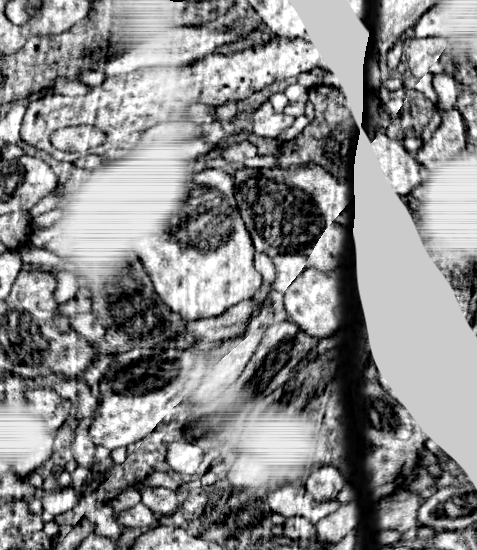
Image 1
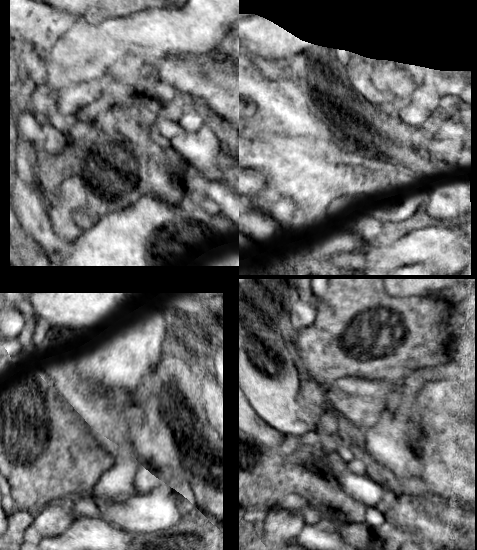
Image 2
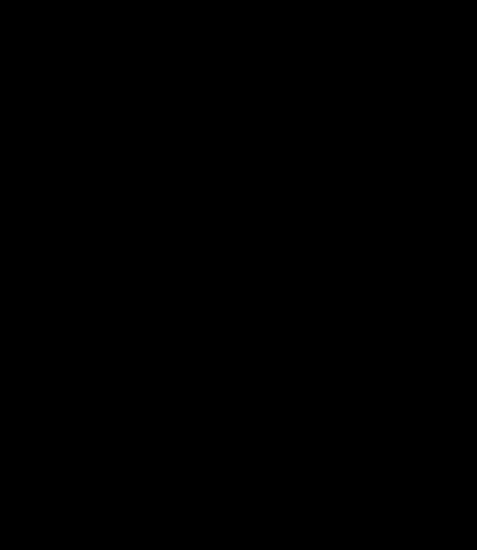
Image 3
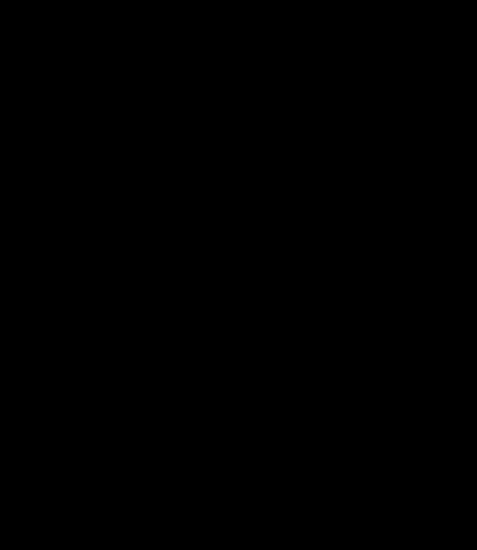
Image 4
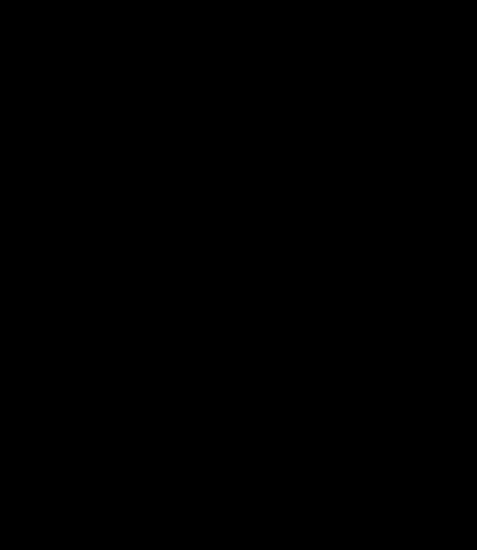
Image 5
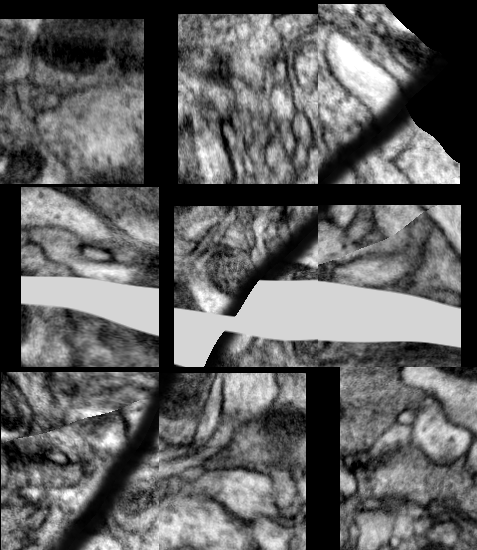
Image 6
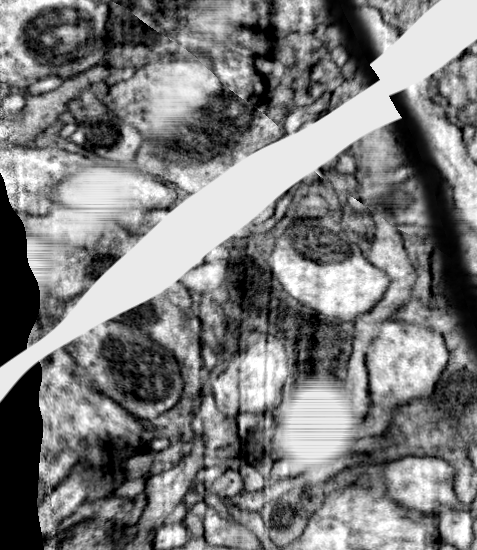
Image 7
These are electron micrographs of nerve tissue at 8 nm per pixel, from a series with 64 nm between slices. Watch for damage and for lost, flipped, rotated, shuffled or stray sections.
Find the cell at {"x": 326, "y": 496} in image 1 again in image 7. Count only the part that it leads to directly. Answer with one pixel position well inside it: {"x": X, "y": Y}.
{"x": 457, "y": 526}

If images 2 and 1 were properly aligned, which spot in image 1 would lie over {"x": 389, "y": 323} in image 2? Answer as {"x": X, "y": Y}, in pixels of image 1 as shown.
{"x": 8, "y": 327}

